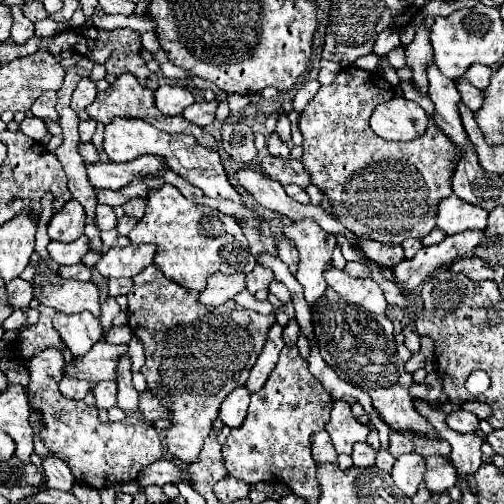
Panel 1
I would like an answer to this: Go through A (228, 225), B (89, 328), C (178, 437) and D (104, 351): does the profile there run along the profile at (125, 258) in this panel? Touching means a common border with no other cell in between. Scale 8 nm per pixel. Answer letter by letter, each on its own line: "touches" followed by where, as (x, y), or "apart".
A: touches (147, 242)
B: apart
C: touches (143, 270)
D: apart

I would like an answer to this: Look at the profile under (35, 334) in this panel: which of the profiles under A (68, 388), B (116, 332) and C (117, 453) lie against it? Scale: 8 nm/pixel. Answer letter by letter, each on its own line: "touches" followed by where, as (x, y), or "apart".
A: apart
B: apart
C: touches (43, 350)

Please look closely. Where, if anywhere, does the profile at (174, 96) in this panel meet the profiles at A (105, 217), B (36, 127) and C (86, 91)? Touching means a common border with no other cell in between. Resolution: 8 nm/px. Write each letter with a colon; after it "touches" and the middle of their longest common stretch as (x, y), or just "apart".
A: apart
B: apart
C: apart

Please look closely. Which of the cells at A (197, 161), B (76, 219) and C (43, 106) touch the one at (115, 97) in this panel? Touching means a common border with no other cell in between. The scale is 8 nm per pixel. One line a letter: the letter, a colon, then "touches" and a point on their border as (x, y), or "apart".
A: touches (163, 130)
B: apart
C: apart

